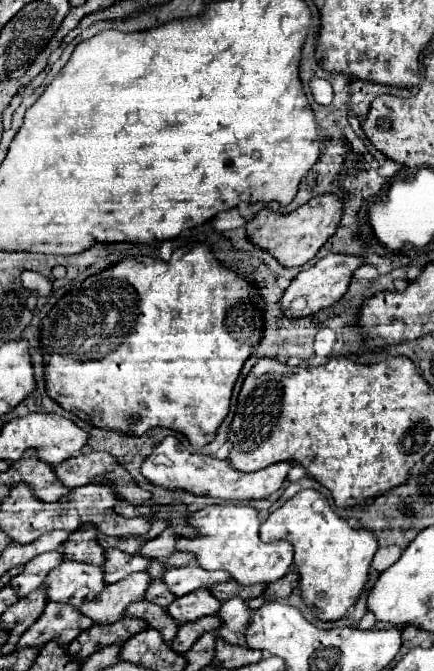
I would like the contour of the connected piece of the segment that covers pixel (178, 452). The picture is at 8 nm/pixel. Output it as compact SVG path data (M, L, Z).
M165 437L163 443L159 443L153 453L143 461L141 473L153 481L153 485L161 485L167 489L185 489L195 495L211 495L225 501L243 501L243 499L265 499L271 493L275 493L291 469L291 461L279 461L273 463L261 471L243 473L233 469L227 459L215 459L209 455L193 455L189 451L183 451L177 447L175 437Z

